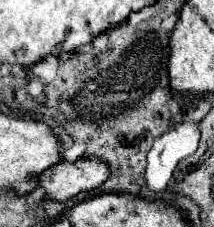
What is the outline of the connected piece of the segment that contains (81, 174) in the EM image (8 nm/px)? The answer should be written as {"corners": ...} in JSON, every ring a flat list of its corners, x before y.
{"corners":[[78,159,74,163,56,163,52,165,52,169,46,169,40,177,38,177,38,187,44,189,44,199,46,201,68,201,72,197,76,197,78,193,84,191,94,191,98,189,104,181,108,179,108,165,100,159]]}

